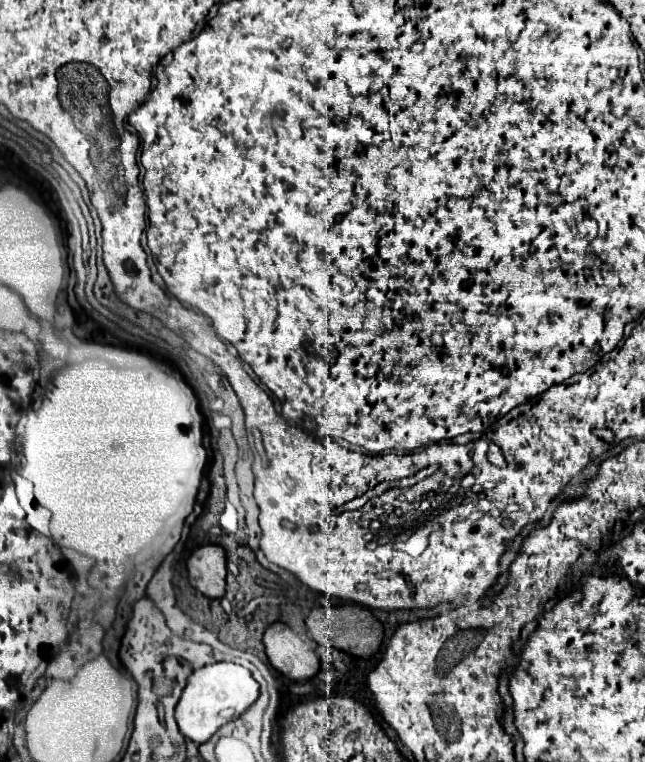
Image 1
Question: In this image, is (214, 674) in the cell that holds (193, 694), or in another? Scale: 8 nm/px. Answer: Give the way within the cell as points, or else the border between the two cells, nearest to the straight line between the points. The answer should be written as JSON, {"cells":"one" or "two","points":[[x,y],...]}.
{"cells":"one","points":[[202,683]]}

